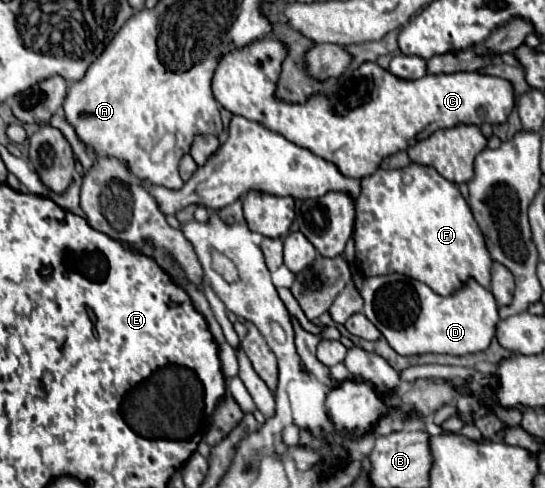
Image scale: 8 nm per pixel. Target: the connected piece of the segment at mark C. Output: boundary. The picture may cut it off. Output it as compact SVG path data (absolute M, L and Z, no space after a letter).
M271 37L255 39L241 49L233 49L225 53L219 59L213 75L215 99L227 111L247 117L251 121L263 123L265 127L285 135L289 141L297 143L299 147L305 147L311 153L335 163L343 175L355 177L355 179L373 175L385 157L395 155L399 151L407 151L417 141L423 141L425 137L433 135L437 129L449 129L457 125L481 127L483 123L501 125L501 123L507 123L507 117L515 107L513 83L501 77L491 77L475 71L475 73L451 73L451 75L425 75L417 81L401 81L393 77L389 71L381 69L377 63L363 63L353 73L353 79L345 85L345 89L335 99L311 97L305 105L287 105L273 99L275 79L279 75L283 57L285 53L281 43Z

